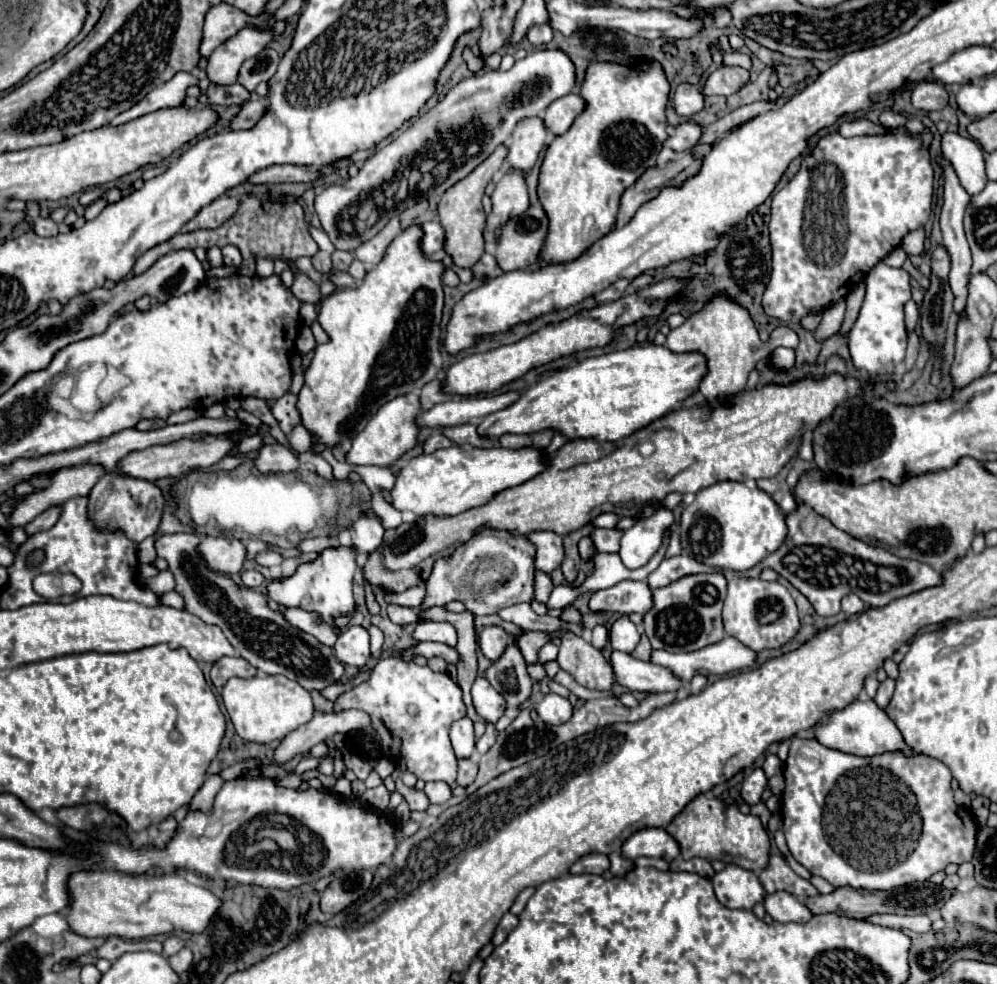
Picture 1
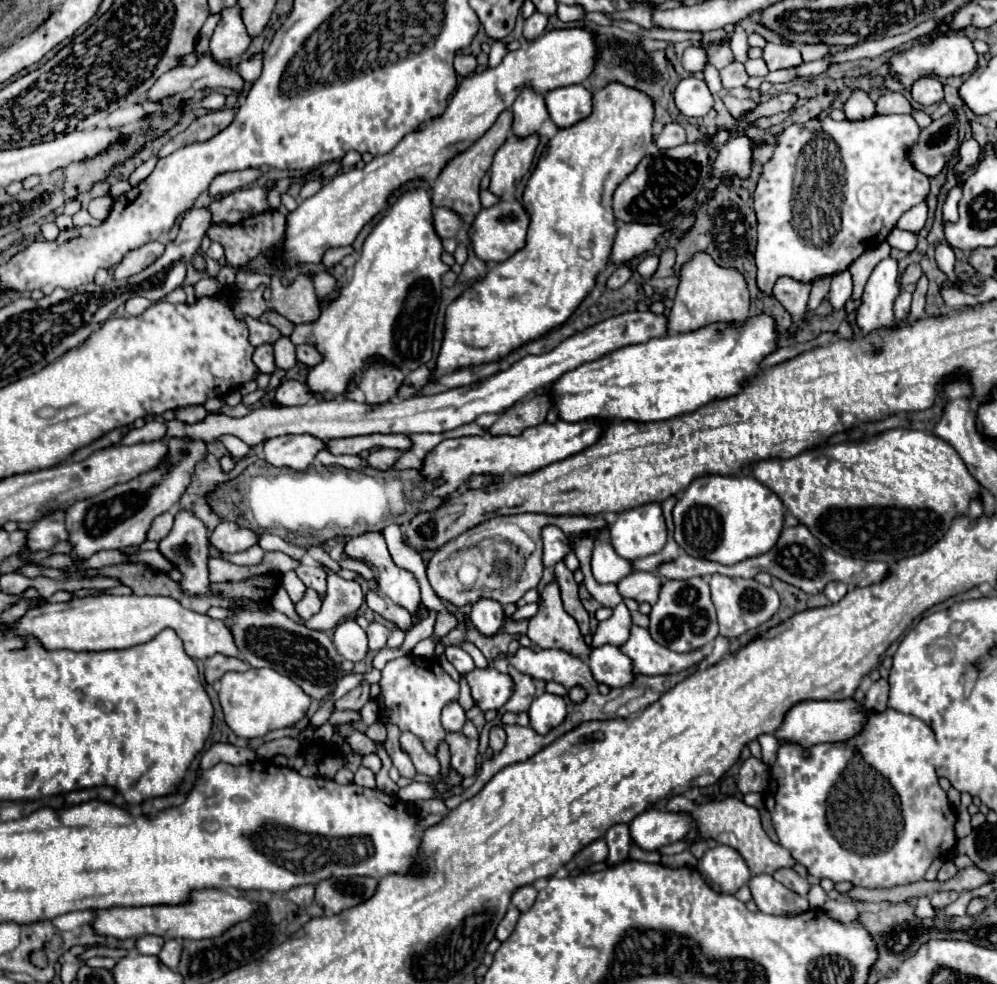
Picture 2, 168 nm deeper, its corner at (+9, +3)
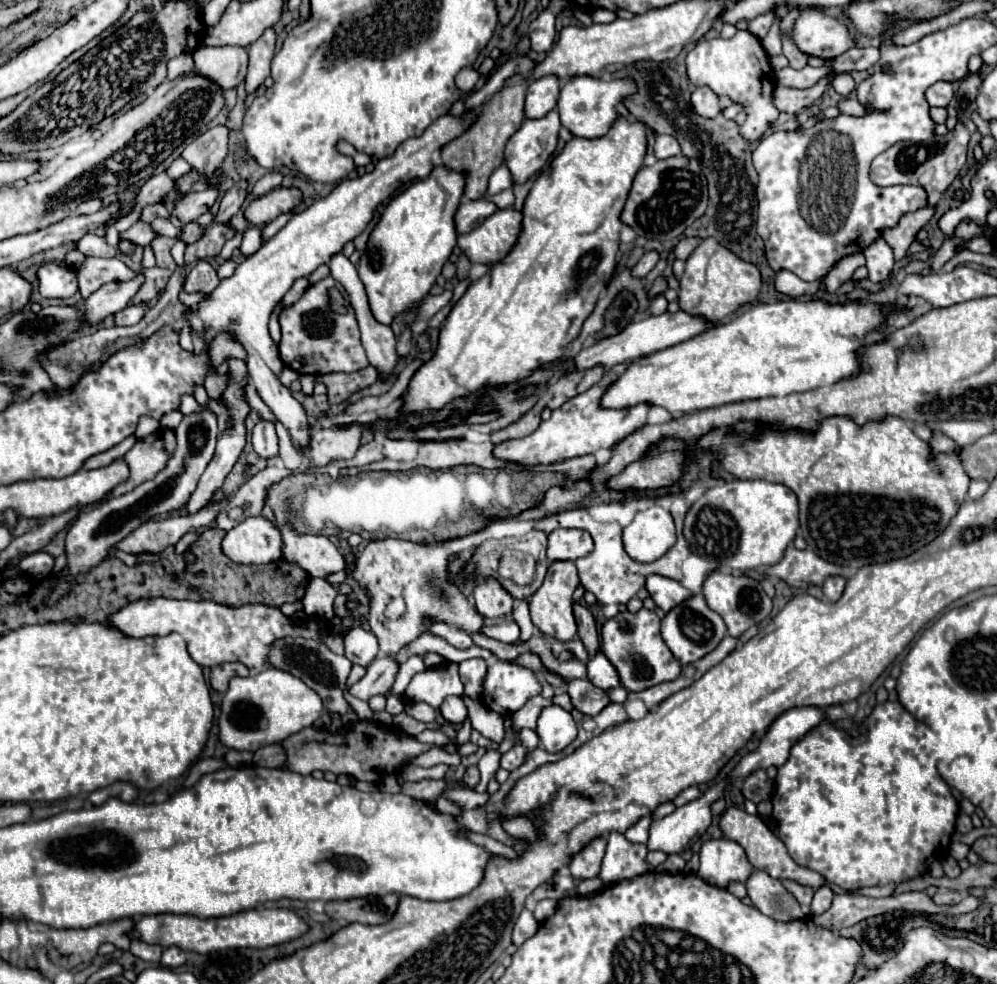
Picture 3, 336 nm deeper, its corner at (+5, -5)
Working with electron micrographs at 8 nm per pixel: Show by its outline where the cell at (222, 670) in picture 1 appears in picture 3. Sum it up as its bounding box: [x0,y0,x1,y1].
[210,663,248,693]

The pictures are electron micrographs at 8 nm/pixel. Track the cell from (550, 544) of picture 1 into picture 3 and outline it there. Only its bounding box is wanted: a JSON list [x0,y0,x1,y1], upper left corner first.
[548,529,594,561]

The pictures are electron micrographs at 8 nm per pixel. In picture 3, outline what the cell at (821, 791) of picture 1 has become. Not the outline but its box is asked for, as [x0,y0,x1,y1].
[772,701,958,889]

